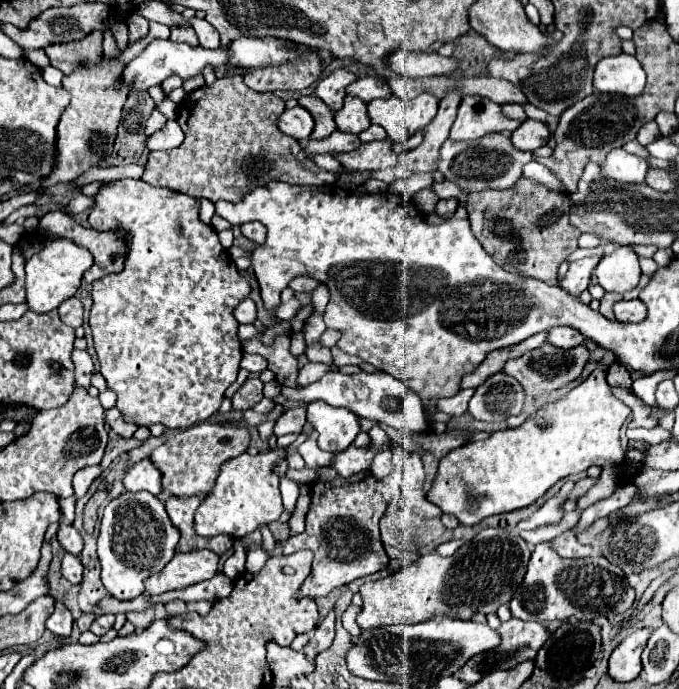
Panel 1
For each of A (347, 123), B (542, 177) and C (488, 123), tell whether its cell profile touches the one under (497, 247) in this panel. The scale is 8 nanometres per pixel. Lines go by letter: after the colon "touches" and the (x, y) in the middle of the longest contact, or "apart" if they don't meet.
A: apart
B: touches (541, 184)
C: apart

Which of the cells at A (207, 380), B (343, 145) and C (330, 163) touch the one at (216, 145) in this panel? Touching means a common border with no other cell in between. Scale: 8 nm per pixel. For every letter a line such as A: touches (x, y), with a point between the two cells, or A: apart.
A: touches (169, 188)
B: touches (304, 151)
C: touches (321, 167)

